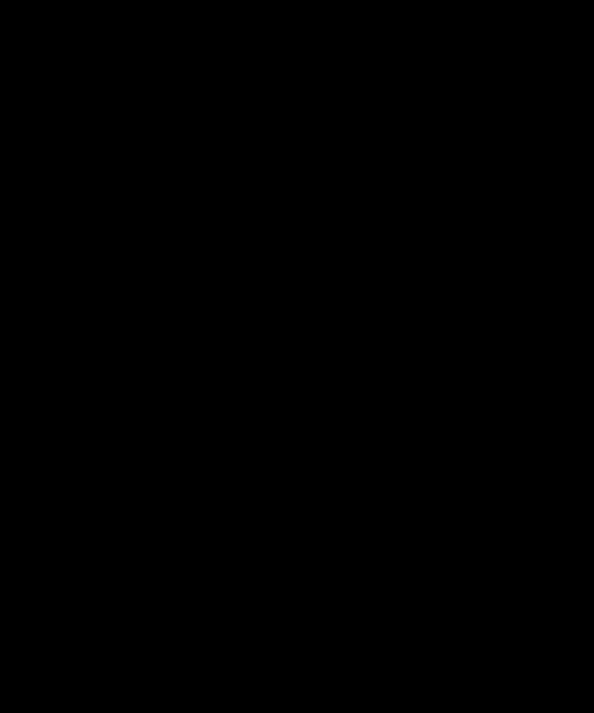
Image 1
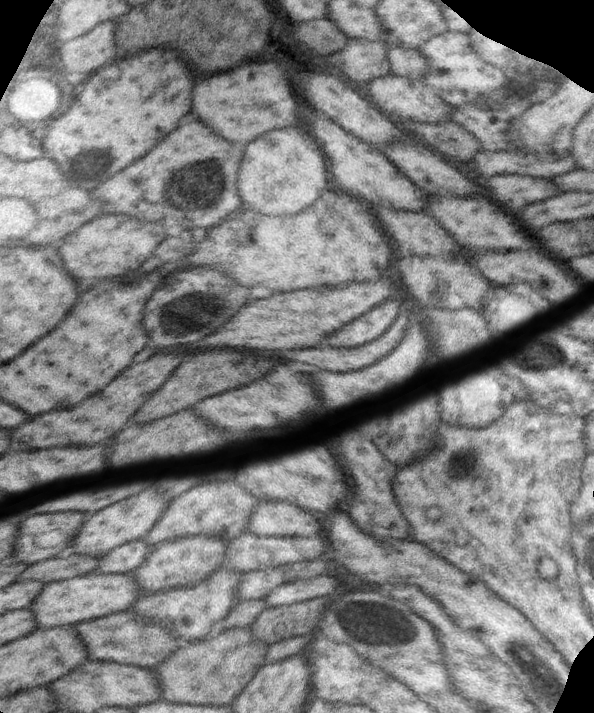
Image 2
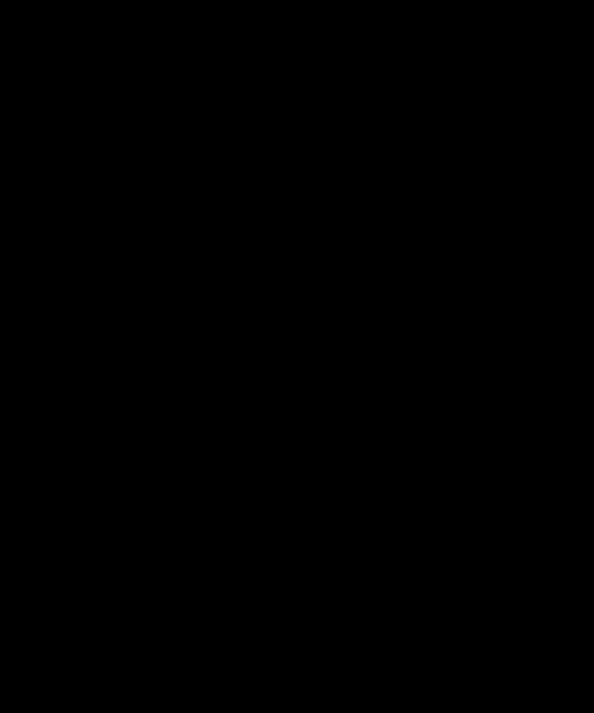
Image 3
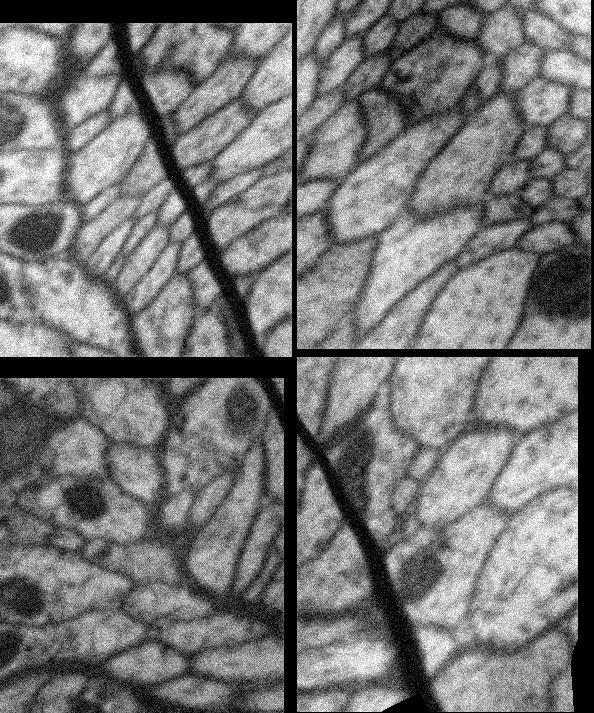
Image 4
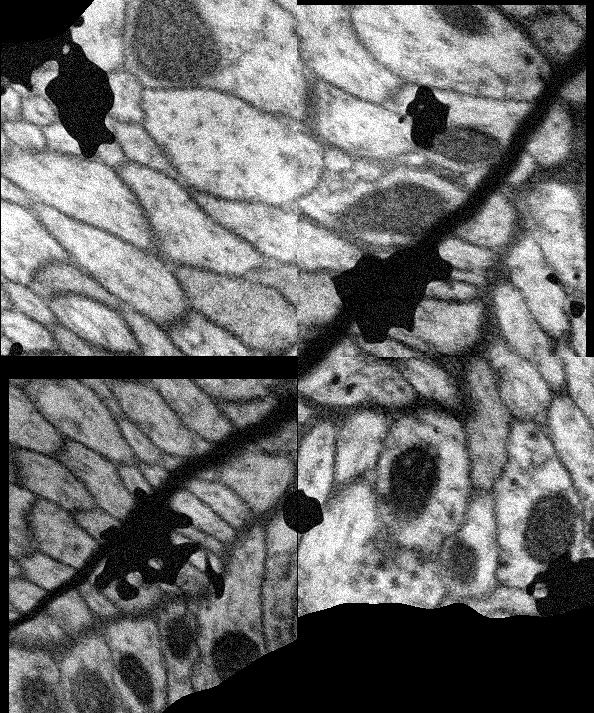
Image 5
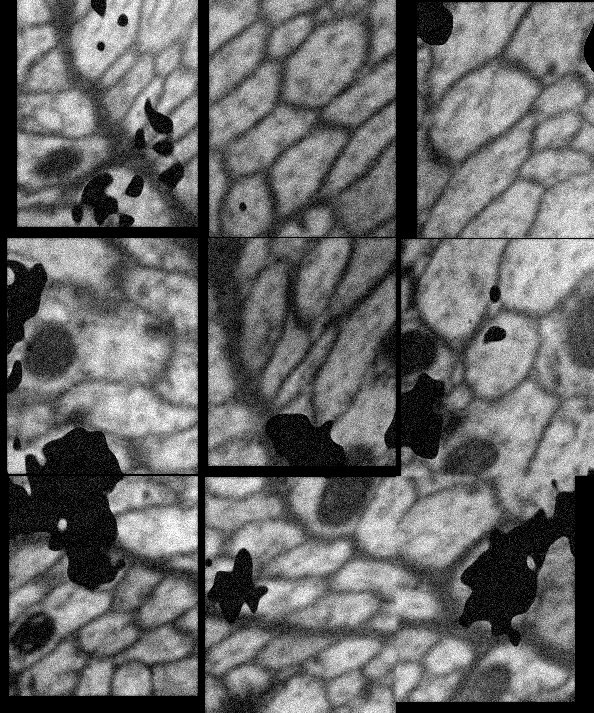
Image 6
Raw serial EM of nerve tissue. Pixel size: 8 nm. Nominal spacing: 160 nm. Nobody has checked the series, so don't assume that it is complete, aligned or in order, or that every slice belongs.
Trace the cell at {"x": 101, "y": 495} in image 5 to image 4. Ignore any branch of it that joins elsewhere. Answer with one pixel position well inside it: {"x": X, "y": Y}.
{"x": 201, "y": 145}

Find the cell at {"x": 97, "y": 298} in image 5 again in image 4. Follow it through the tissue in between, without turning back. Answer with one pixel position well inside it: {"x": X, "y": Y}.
{"x": 385, "y": 117}

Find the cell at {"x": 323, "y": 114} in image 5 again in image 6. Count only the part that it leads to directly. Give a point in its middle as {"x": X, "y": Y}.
{"x": 505, "y": 350}

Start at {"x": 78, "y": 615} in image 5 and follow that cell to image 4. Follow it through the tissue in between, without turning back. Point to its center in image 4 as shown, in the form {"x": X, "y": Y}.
{"x": 88, "y": 98}

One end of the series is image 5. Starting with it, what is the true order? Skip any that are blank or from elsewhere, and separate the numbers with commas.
5, 4, 2, 6

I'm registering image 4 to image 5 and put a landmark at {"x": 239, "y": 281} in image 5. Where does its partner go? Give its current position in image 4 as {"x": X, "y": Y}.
{"x": 328, "y": 327}

